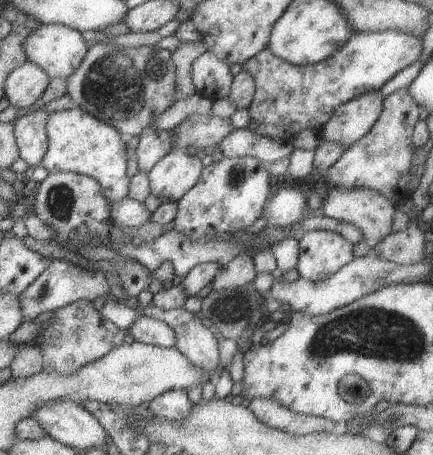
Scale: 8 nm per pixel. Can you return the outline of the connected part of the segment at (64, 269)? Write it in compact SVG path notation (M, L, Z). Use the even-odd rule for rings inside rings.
M53 259L49 267L19 295L24 321L31 321L41 313L71 305L82 299L93 303L96 299L110 297L117 299L112 295L108 279L102 270L88 271L72 263Z

